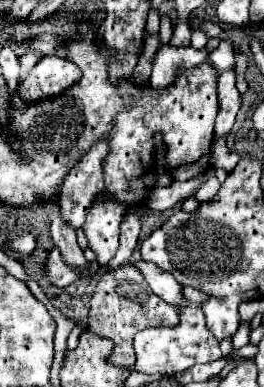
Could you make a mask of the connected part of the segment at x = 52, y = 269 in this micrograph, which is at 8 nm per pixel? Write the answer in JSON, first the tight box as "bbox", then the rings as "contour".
{"bbox":[45,248,101,288],"contour":[[[53,248],[53,250],[49,252],[49,258],[47,258],[45,268],[47,268],[47,276],[49,276],[49,278],[53,280],[53,284],[59,286],[59,288],[67,288],[67,286],[71,286],[73,282],[77,282],[79,278],[91,278],[93,274],[97,274],[97,272],[101,270],[101,266],[99,266],[97,262],[87,262],[85,270],[79,270],[79,268],[69,266],[69,264],[63,260],[59,248]]]}

